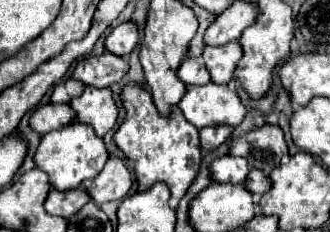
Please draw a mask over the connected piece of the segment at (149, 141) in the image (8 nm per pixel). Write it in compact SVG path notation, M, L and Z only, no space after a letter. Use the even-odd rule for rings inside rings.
M128 83L120 97L126 115L114 133L114 143L132 163L138 191L146 191L150 185L162 181L168 185L172 193L172 209L176 209L182 195L186 195L186 187L190 187L190 181L194 181L194 175L198 175L198 167L202 163L202 151L198 149L198 129L192 123L186 123L178 107L174 107L168 117L162 117L144 85Z

